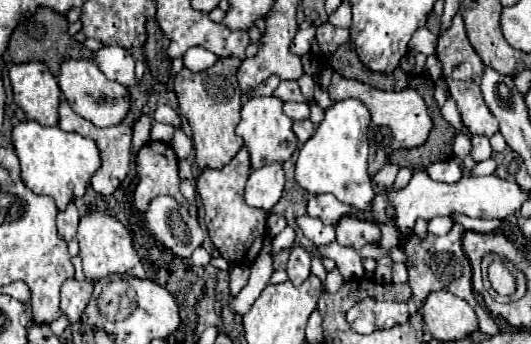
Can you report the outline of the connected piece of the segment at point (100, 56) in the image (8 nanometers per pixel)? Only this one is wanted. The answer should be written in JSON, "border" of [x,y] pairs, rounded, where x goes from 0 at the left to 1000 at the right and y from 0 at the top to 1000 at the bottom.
{"border":[[[194,134],[190,145],[179,151],[179,174],[183,174],[183,192],[190,198],[190,209],[205,233],[224,238],[239,256],[262,250],[262,233],[254,227],[254,209],[250,209],[254,174],[247,169],[247,157],[235,140]]]}

